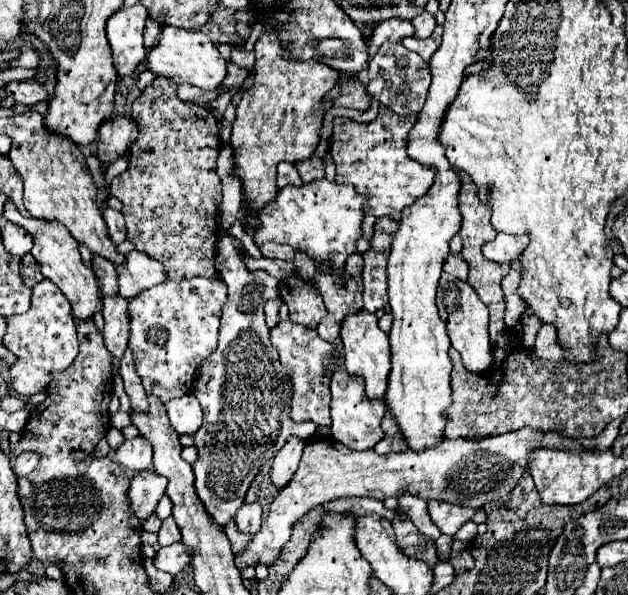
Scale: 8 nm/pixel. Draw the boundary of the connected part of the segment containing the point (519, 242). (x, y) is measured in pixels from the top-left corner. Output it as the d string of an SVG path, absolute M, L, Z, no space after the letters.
M498 234L492 242L488 242L484 248L482 248L482 254L484 258L492 260L492 262L510 262L514 258L518 258L518 252L522 252L522 248L526 248L528 240L526 238L514 238L514 236L508 236L508 234Z

